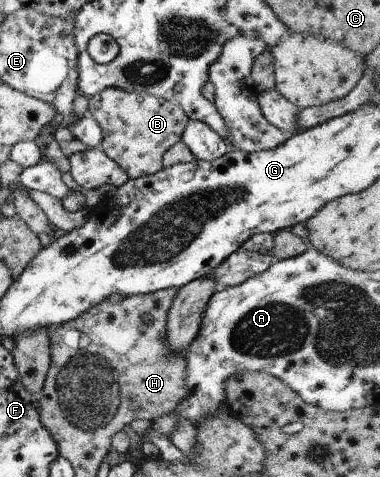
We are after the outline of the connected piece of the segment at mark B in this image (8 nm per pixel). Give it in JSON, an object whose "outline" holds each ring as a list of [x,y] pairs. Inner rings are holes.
{"outline":[[[108,88],[87,100],[87,111],[102,133],[100,146],[104,155],[117,163],[128,179],[152,175],[162,169],[164,151],[181,141],[182,131],[189,120],[180,106],[147,93]]]}

